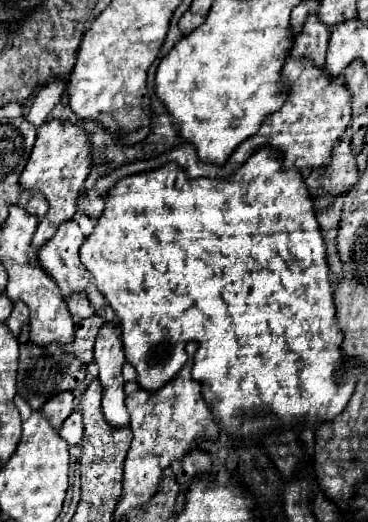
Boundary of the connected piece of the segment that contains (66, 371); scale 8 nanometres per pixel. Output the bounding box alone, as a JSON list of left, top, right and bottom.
[17,344,87,410]

